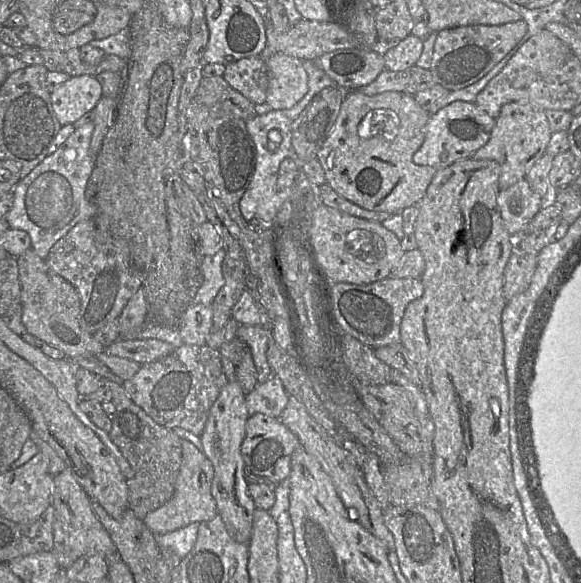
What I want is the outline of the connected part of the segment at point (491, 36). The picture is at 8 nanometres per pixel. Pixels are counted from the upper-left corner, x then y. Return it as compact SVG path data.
M524 20L501 25L470 25L443 29L437 33L430 71L437 84L455 91L480 80L501 61L527 32Z

